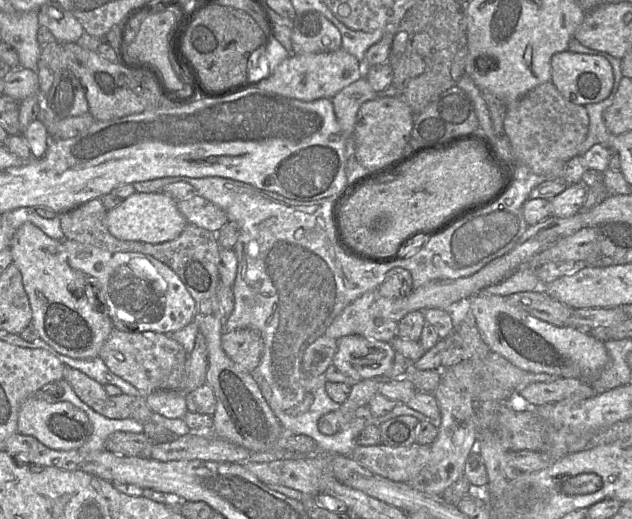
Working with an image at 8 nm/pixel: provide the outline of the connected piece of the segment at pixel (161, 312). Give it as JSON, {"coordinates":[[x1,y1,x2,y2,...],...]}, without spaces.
{"coordinates":[[68,239,61,242,68,254,70,267,100,282,103,290,103,310,116,329,125,332,148,331,169,335,195,320,196,304,185,285,171,268,152,256,139,252,108,252]]}

